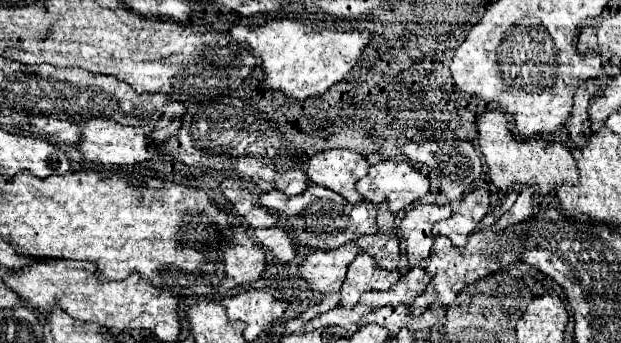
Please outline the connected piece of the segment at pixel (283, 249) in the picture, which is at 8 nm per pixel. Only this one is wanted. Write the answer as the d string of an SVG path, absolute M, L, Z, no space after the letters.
M281 226L257 230L255 240L281 262L291 262L297 256L297 244L287 236L287 232Z

